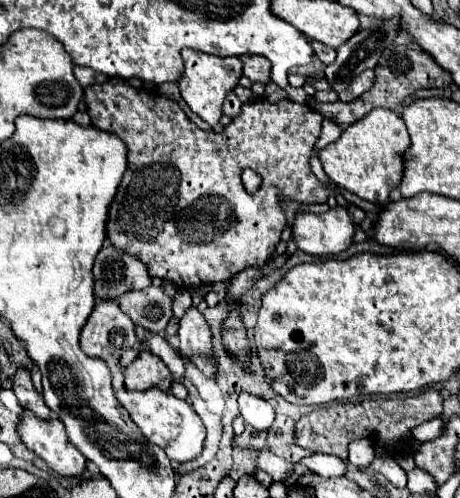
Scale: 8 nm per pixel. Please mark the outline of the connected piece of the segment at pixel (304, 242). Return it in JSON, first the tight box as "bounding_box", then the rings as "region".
{"bounding_box":[292,206,354,256],"region":[[[336,206],[326,214],[300,212],[292,222],[292,238],[298,250],[312,256],[334,256],[352,244],[354,224],[346,208]]]}

